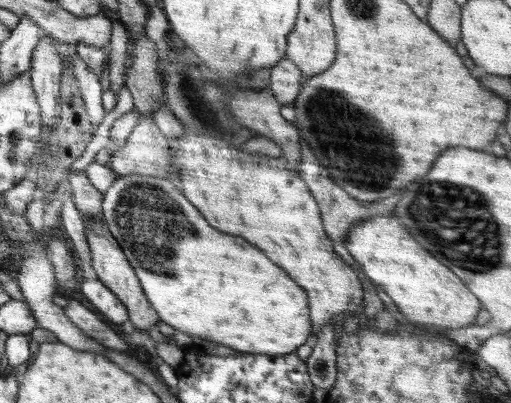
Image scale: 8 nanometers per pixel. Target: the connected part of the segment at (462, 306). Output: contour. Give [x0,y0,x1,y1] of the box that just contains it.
[343,216,483,328]

